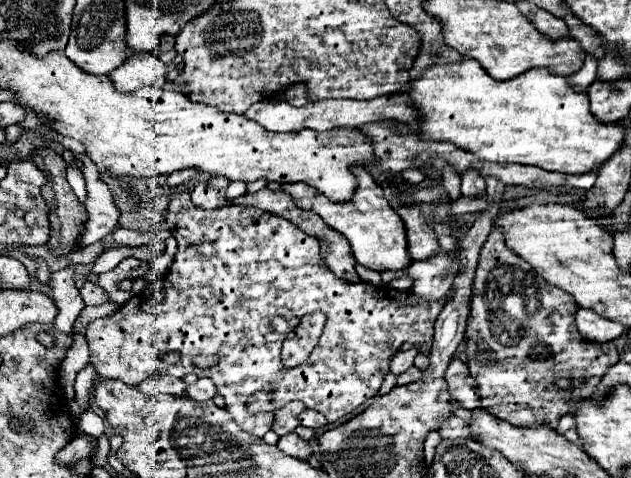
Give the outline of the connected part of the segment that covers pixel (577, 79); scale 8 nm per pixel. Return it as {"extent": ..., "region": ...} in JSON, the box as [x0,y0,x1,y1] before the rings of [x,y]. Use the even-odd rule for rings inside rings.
{"extent":[568,55,598,91],"region":[[[586,55],[582,69],[578,73],[570,75],[568,79],[572,81],[576,91],[586,91],[592,85],[592,81],[596,79],[596,69],[598,69],[598,59],[592,55]]]}

